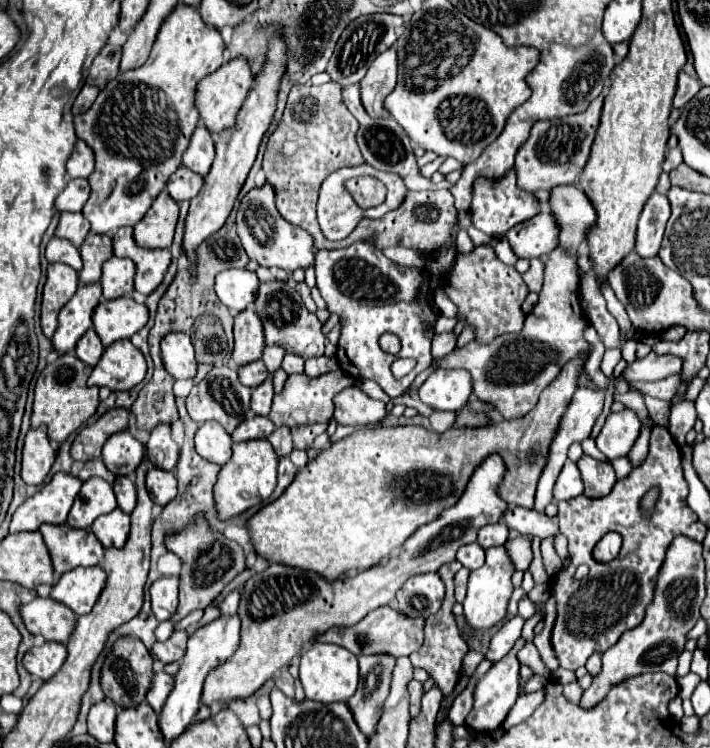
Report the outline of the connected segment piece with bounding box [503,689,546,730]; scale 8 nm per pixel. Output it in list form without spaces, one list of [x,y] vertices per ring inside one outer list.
[[[545,689],[533,693],[521,694],[521,696],[517,698],[515,706],[511,708],[511,712],[509,712],[509,716],[507,716],[507,720],[505,720],[503,728],[507,730],[507,728],[517,726],[519,722],[523,722],[523,720],[533,712],[533,708],[544,701],[545,696]]]

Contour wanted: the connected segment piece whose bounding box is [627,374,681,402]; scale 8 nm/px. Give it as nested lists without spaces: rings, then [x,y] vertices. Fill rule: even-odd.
[[[675,374],[675,376],[667,376],[663,380],[657,380],[657,382],[627,382],[629,388],[633,390],[639,390],[643,394],[649,394],[653,398],[659,398],[659,400],[671,400],[681,384],[681,374]]]

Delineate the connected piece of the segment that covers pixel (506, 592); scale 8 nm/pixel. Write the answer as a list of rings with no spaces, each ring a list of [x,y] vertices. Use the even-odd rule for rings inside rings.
[[[497,546],[497,548],[487,548],[487,560],[481,568],[473,570],[469,576],[469,588],[467,588],[467,598],[463,602],[465,608],[465,622],[471,630],[483,630],[483,628],[491,628],[497,622],[503,620],[503,616],[507,614],[507,602],[511,598],[513,592],[513,584],[511,584],[511,576],[515,572],[515,566],[505,550],[505,546]]]

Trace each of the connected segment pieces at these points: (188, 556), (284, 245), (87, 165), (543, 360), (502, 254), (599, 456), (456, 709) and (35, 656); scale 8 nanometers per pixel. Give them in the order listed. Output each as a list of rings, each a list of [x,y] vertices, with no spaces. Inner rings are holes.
[[[197,518],[197,524],[189,526],[181,534],[167,538],[167,548],[183,560],[181,568],[181,586],[179,586],[179,608],[171,622],[183,620],[191,610],[207,608],[211,600],[221,594],[221,590],[245,570],[245,552],[239,544],[225,538],[219,532],[211,532],[203,518]]]
[[[269,184],[263,188],[251,190],[239,206],[237,212],[237,234],[241,238],[241,244],[251,260],[257,260],[261,266],[275,266],[283,268],[285,272],[295,272],[297,268],[307,270],[315,262],[313,254],[313,236],[305,232],[299,226],[289,224],[283,220],[275,208],[275,194]]]
[[[77,140],[75,150],[67,162],[67,174],[71,178],[87,178],[95,168],[95,158],[93,158],[93,150],[89,150],[89,146],[83,140]]]
[[[557,246],[553,252],[541,256],[545,264],[545,282],[539,292],[539,302],[527,314],[525,326],[519,334],[497,336],[493,344],[469,342],[463,348],[449,352],[449,356],[433,360],[433,368],[463,368],[473,376],[475,396],[491,404],[505,420],[525,416],[535,404],[539,394],[551,384],[561,372],[563,364],[579,352],[589,352],[589,344],[583,338],[587,318],[579,304],[579,274],[577,256]]]
[[[503,236],[503,238],[493,238],[491,240],[491,246],[493,246],[493,250],[495,250],[495,254],[505,262],[505,264],[515,264],[517,262],[517,256],[511,252],[511,246],[509,246],[509,242],[507,242],[507,238]]]
[[[587,438],[581,443],[581,445],[586,455],[589,455],[599,461],[608,461],[606,456],[597,448],[594,439]]]
[[[471,678],[467,690],[461,692],[461,694],[455,698],[455,702],[453,702],[453,706],[451,706],[451,712],[449,712],[449,722],[451,722],[453,726],[461,726],[461,724],[465,722],[467,714],[471,712],[471,708],[473,708],[473,686],[475,686],[475,682],[477,682],[477,678]]]
[[[45,642],[43,646],[33,646],[25,658],[23,666],[29,674],[39,676],[41,680],[49,680],[65,662],[67,648],[59,642]]]

